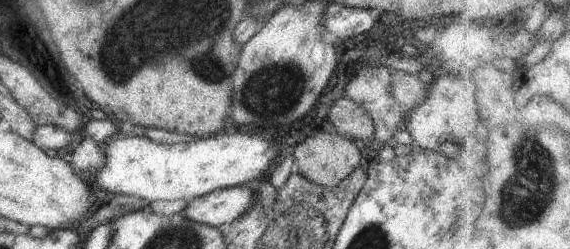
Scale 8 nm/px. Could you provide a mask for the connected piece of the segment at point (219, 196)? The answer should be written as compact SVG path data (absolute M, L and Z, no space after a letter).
M249 186L218 189L188 200L187 207L181 213L190 220L221 229L243 215L254 199L255 193Z

